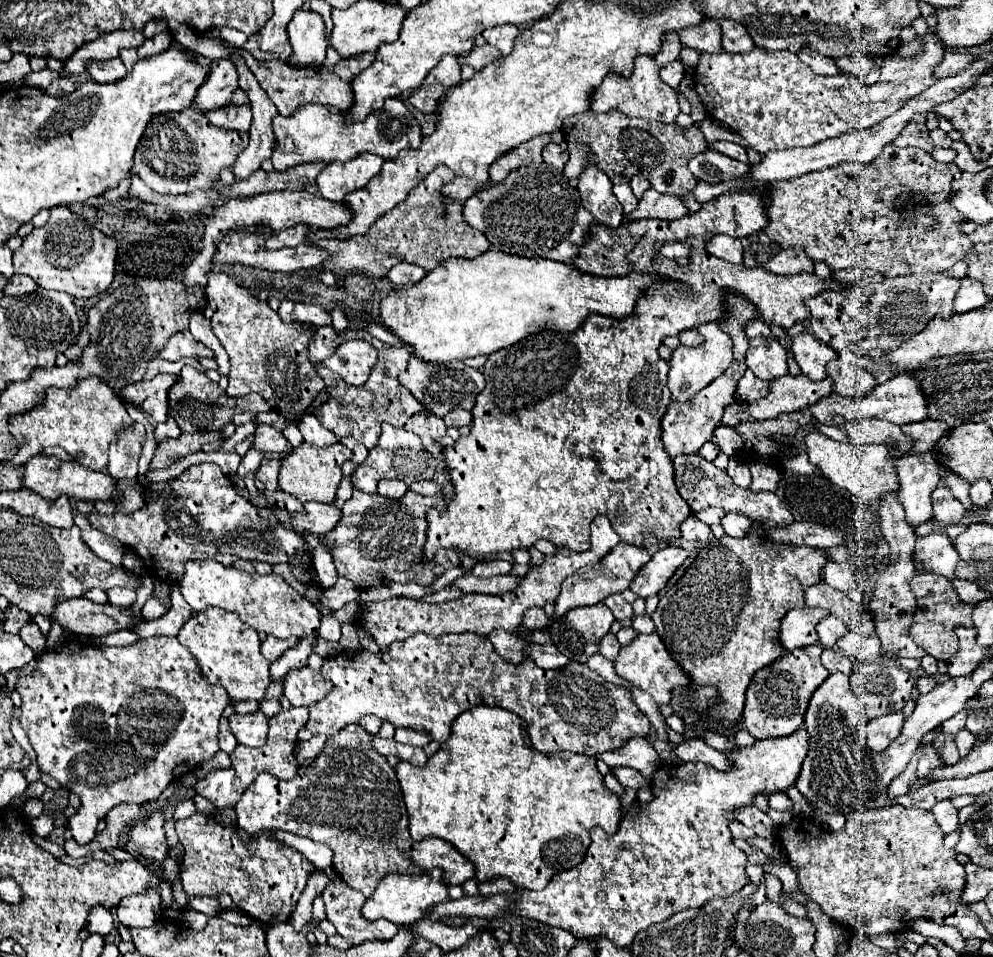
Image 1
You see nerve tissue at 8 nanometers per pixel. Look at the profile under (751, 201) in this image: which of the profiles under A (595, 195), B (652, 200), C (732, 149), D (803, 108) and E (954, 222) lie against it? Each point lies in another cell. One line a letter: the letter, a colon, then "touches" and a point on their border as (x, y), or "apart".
A: touches (607, 226)
B: touches (656, 218)
C: apart
D: apart
E: touches (765, 210)

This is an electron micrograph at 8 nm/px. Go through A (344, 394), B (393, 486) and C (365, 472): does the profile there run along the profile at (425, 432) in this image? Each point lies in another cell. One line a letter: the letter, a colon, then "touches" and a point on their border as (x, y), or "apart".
A: touches (410, 417)
B: apart
C: touches (420, 441)

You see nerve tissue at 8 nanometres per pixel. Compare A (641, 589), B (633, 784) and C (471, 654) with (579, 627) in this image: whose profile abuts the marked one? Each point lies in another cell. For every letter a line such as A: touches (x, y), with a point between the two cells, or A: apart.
A: apart
B: apart
C: touches (578, 661)

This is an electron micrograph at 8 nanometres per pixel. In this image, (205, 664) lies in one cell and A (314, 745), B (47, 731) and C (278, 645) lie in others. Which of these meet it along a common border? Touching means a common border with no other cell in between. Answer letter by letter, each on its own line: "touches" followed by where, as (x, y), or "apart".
A: apart
B: touches (200, 669)
C: touches (262, 654)

